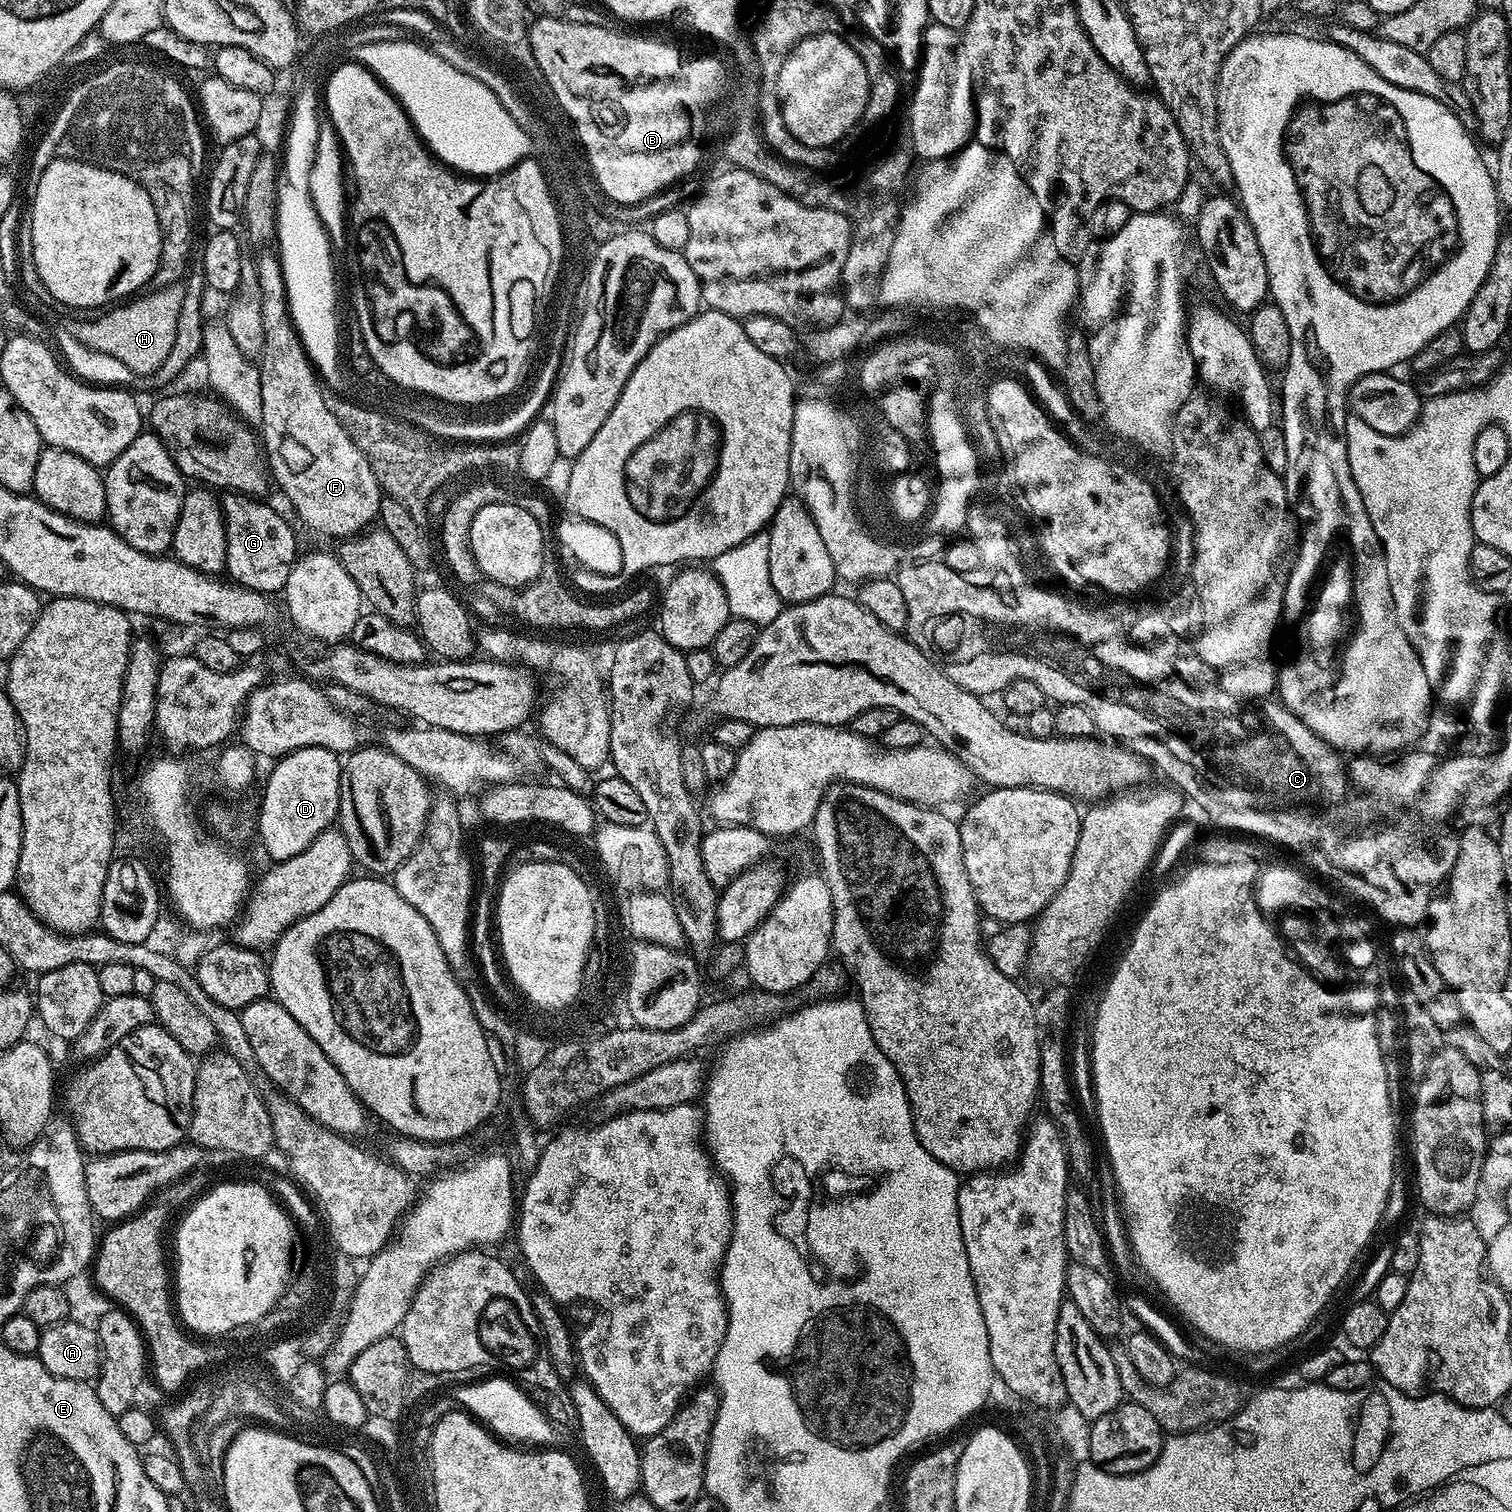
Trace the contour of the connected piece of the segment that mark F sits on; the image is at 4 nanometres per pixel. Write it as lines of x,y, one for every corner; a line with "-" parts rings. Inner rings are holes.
279,259
272,260
256,260
256,268
258,274
258,285
262,292
262,321
263,321
263,337
265,339
264,351
258,360
261,380
261,396
262,396
262,414
258,425
259,435
262,437
262,447
268,458
268,467
270,469
271,479
278,487
284,491
284,496
290,503
296,507
296,512
313,528
316,532
325,532
328,536
336,536
335,538
347,538
367,529
379,517
380,514
380,498
382,489
378,478
374,474
374,470
370,466
370,462
366,458
366,454
362,454
362,450
358,450
358,446
352,441
352,435
342,426
342,422
330,410
330,406
326,406
323,398
323,387
318,379
318,373
308,358
308,352
304,348
304,343
300,340
300,331
296,329
296,323
292,321
292,311
288,309
288,291
286,290
286,282
284,281
284,271
280,269

